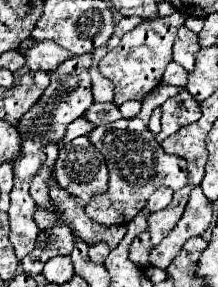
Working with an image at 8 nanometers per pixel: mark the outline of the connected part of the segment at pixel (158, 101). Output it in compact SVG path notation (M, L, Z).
M160 85L154 87L144 99L142 99L142 111L132 119L118 119L114 123L108 123L104 127L94 127L88 133L90 143L104 155L106 165L110 167L110 187L108 193L95 195L88 205L84 207L86 215L100 223L100 225L126 225L146 207L148 197L162 185L178 191L186 185L186 163L182 157L168 155L162 151L162 147L156 143L154 135L148 131L148 119L154 107L160 107L168 97L182 91L182 87L172 85Z

